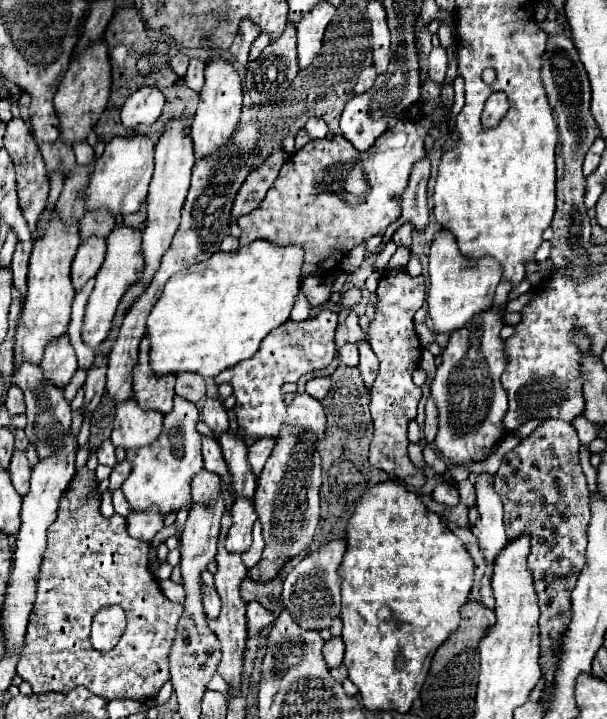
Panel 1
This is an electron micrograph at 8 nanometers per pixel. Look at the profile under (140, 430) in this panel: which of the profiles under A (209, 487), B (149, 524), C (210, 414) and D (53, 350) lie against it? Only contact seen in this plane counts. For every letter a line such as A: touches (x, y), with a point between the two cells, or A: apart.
A: apart
B: apart
C: apart
D: apart

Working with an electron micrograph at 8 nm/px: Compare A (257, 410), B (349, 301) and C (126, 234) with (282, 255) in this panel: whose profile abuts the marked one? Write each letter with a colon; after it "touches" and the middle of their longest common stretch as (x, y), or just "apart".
A: touches (254, 353)
B: apart
C: apart

